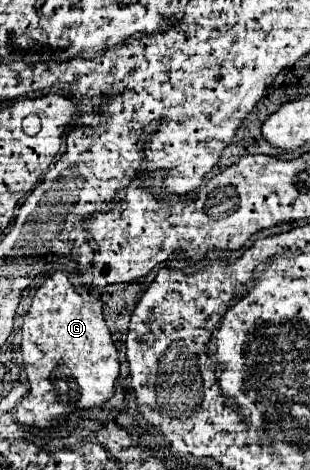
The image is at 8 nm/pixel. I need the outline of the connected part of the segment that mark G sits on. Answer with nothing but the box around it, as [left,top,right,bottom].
[17,271,119,427]

